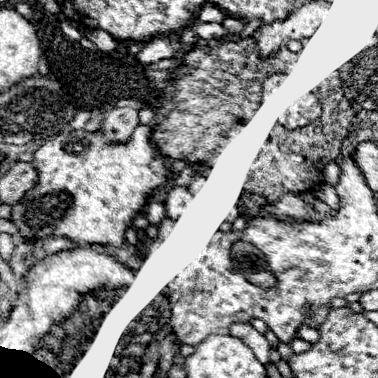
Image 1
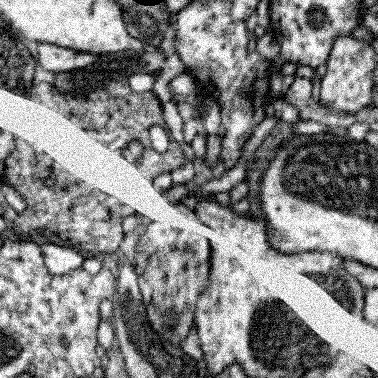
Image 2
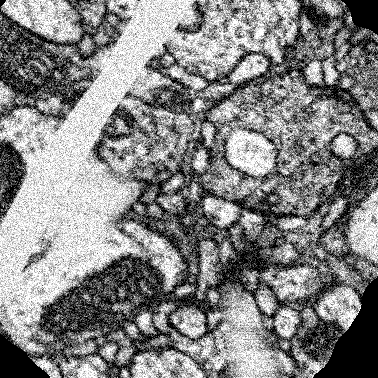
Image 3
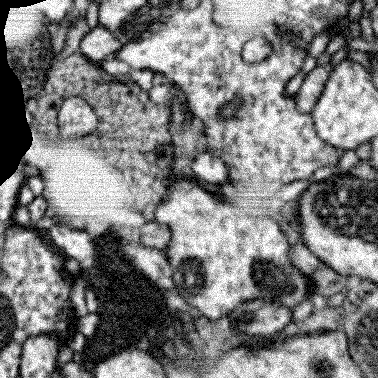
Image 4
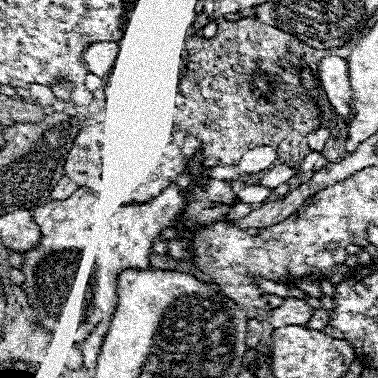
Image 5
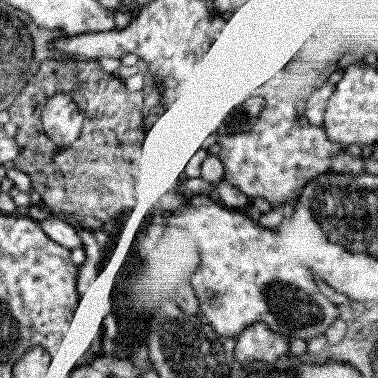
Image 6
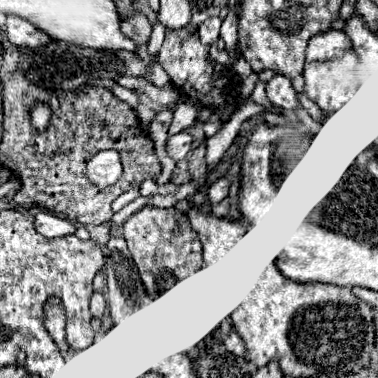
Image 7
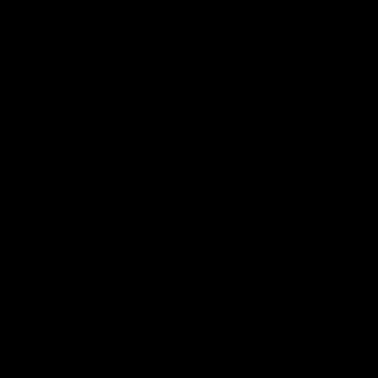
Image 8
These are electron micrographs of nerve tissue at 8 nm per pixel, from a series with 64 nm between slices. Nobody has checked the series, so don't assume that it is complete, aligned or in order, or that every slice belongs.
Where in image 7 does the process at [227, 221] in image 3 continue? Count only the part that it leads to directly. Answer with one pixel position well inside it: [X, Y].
[179, 143]

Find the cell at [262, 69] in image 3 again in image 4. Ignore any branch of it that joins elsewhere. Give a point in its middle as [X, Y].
[76, 245]

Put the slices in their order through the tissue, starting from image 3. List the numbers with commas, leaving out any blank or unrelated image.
3, 7, 2, 5, 6, 1, 4

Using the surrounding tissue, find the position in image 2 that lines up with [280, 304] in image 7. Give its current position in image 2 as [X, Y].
[252, 305]

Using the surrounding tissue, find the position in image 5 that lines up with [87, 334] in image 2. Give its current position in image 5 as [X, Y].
[28, 76]

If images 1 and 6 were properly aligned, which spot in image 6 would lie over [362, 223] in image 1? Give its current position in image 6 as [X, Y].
[144, 37]

